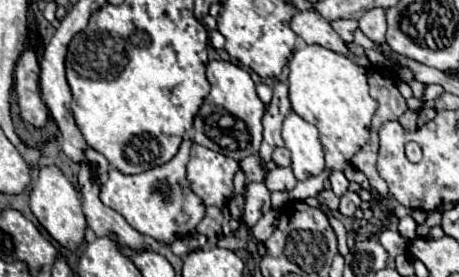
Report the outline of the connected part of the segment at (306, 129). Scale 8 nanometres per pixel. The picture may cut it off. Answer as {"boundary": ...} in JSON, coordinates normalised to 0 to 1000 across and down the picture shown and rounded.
{"boundary":[[[632,408],[632,422],[619,437],[614,495],[623,538],[636,560],[636,617],[645,646],[706,617],[706,545],[693,466],[684,451],[667,444],[645,408]]]}

